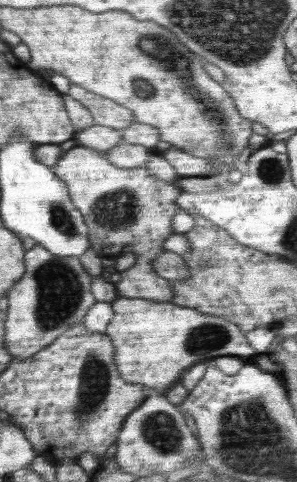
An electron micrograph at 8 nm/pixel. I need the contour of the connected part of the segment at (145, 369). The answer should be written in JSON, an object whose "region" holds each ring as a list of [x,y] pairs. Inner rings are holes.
{"region":[[[105,274],[93,279],[91,291],[97,301],[112,305],[113,317],[104,333],[112,339],[120,376],[127,383],[142,385],[146,396],[149,390],[156,390],[178,406],[189,393],[179,380],[193,364],[210,363],[218,356],[241,357],[248,361],[259,355],[237,324],[221,316],[172,303],[120,297],[115,283]]]}

